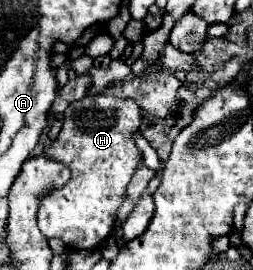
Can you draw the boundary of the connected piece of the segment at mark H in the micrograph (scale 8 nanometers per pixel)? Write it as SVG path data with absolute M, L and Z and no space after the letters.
M93 94L67 106L63 128L55 144L45 148L45 154L49 160L67 164L71 180L59 192L51 192L41 200L39 230L45 238L61 238L73 250L93 250L105 242L127 184L141 162L141 152L131 138L139 126L141 108L131 98Z

